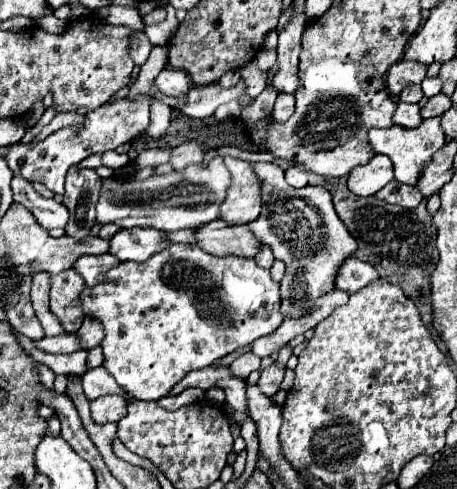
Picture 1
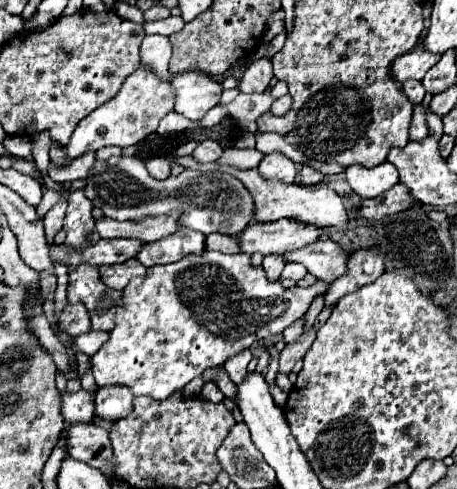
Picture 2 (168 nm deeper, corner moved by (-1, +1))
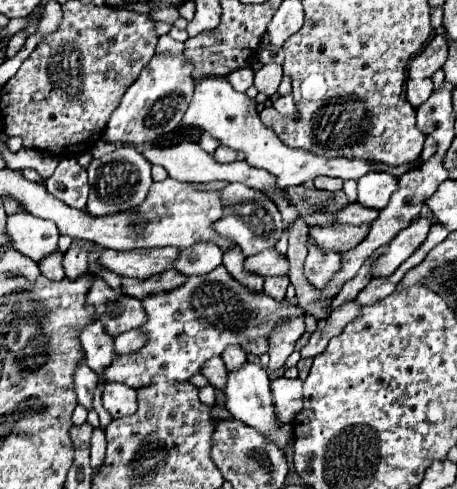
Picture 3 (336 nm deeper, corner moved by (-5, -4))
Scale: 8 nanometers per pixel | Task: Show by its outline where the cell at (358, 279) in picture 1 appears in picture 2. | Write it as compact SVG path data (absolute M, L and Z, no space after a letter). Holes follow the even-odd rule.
M320 239L308 247L284 253L282 257L284 261L302 263L308 269L308 273L316 275L318 279L324 279L326 283L332 283L334 279L344 275L344 271L348 269L348 259L350 259L348 253L330 239L326 241Z

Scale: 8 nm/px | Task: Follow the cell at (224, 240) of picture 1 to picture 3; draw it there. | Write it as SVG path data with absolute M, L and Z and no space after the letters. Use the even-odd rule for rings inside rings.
M334 224L334 226L326 226L326 228L310 228L310 236L316 240L316 244L320 244L326 250L332 252L348 252L352 250L356 244L360 244L360 240L364 240L370 232L370 224L362 224L362 226L352 226L352 224Z

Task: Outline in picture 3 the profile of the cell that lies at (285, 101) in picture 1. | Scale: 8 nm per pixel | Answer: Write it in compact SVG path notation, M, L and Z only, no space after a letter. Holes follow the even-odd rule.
M288 94L288 96L280 96L278 100L272 102L272 106L274 106L282 116L294 116L294 114L296 114L296 104L294 104L292 94Z

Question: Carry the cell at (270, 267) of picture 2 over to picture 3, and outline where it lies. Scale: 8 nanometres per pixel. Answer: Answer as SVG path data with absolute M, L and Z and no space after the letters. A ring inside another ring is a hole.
M270 276L264 280L264 294L282 300L286 296L286 288L288 288L290 280L286 276Z

